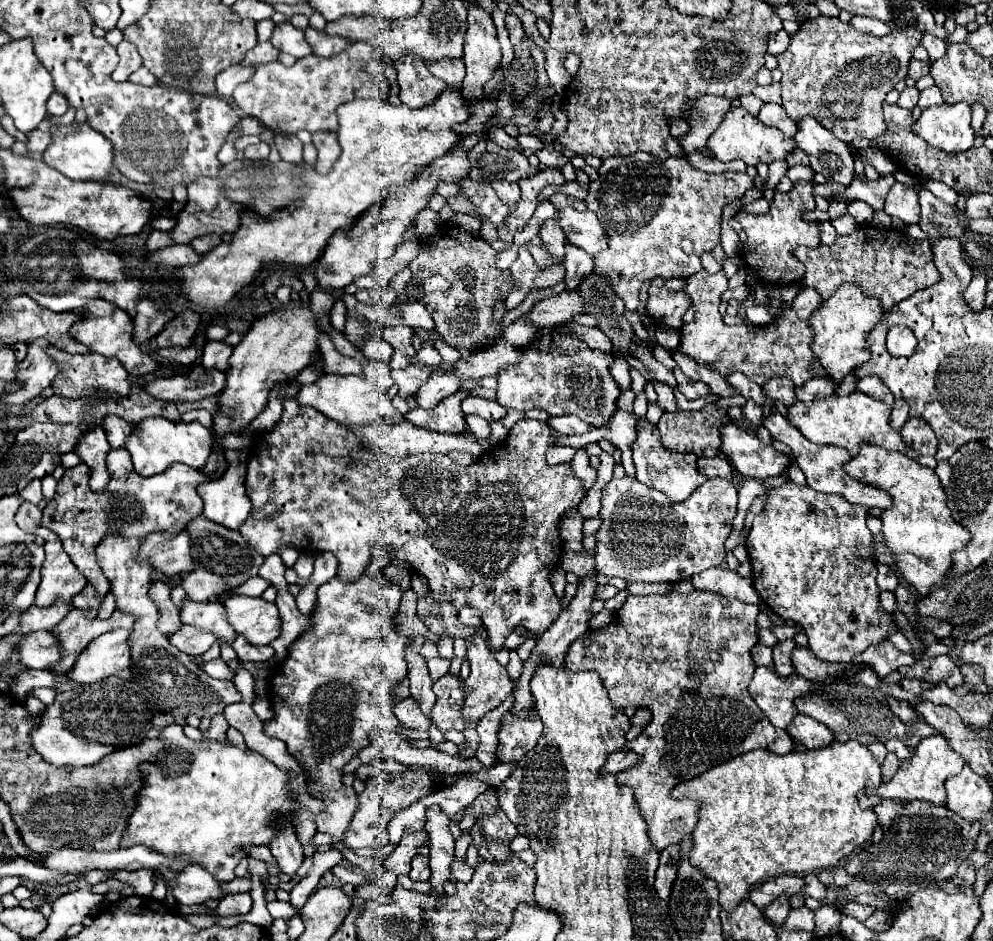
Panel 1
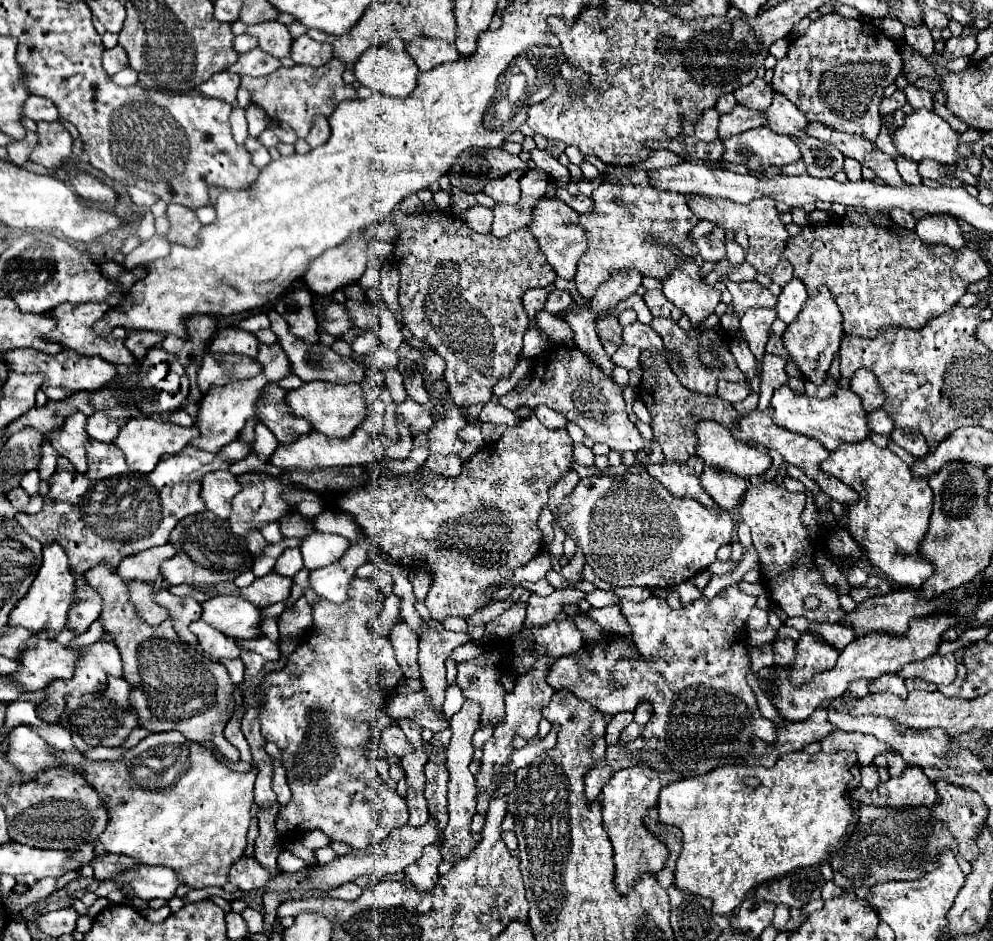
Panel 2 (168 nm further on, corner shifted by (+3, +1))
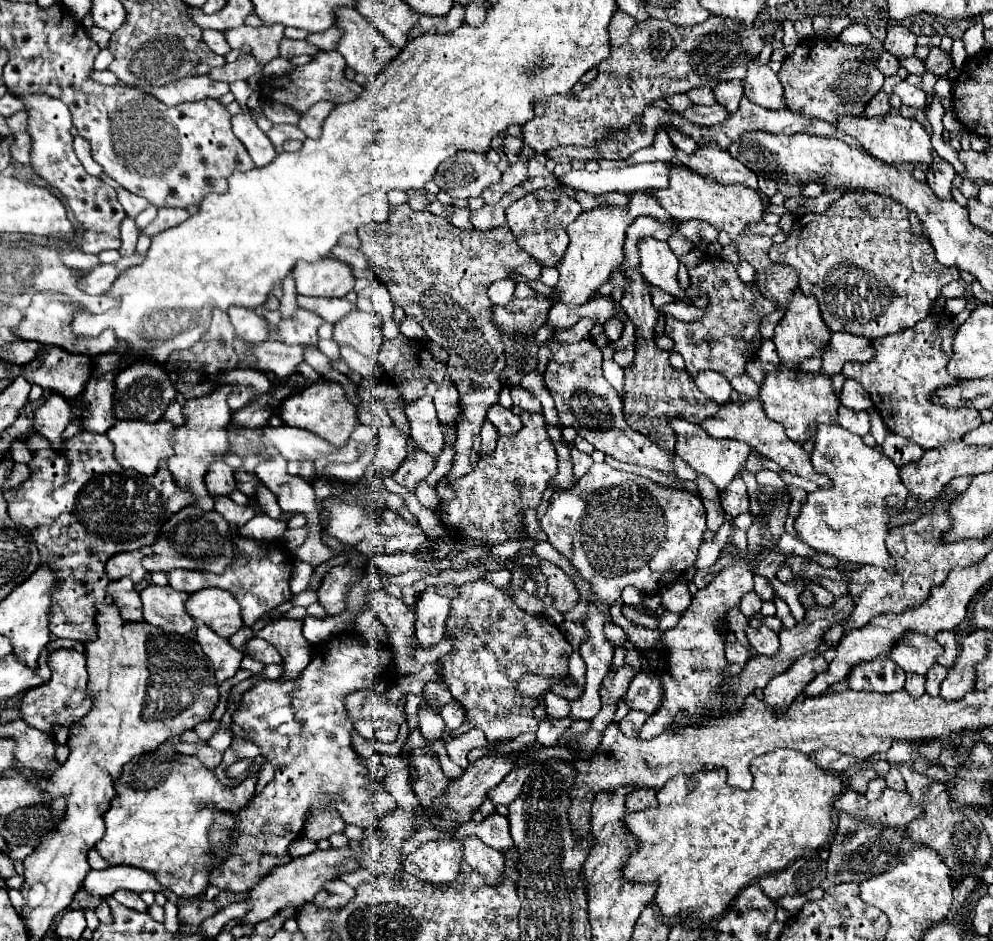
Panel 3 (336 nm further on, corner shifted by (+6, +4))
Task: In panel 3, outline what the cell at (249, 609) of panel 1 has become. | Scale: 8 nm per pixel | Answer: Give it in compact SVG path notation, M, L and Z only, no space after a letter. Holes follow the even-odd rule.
M212 587L212 589L200 589L192 593L186 603L186 609L194 619L206 623L224 639L228 639L238 629L242 629L240 605L224 589Z

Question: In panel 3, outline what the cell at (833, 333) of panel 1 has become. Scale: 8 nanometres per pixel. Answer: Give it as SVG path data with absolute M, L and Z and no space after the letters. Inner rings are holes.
M796 289L788 307L786 307L786 315L784 319L776 325L774 331L774 343L776 343L776 351L778 357L782 359L782 363L788 369L800 369L802 361L808 357L814 357L820 349L824 349L830 343L830 329L826 327L826 323L822 323L822 315L818 309L818 301L814 295L804 295L802 289Z

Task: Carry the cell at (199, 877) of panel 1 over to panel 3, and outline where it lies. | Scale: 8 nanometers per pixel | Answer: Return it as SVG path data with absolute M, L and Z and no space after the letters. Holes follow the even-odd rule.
M114 865L104 871L90 871L86 875L84 889L96 897L110 897L118 889L128 889L134 893L156 893L162 889L162 885L158 885L158 879L150 871L128 865Z

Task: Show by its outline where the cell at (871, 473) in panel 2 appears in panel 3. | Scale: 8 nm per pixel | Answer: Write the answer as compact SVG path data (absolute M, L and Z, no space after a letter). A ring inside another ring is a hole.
M818 425L812 449L812 465L816 471L824 471L834 487L818 489L808 495L800 515L796 517L796 531L800 539L814 551L834 555L838 561L856 565L882 567L894 573L894 557L886 549L886 537L890 531L892 513L888 511L888 497L894 495L904 499L904 509L896 515L912 513L920 501L902 485L898 467L886 459L876 447L868 447L858 435L842 429L840 425Z

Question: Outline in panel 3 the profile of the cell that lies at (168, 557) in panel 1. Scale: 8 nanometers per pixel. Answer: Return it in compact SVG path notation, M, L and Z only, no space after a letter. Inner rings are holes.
M142 547L138 551L126 551L126 553L116 553L108 563L106 563L106 573L110 579L122 579L130 577L134 583L140 583L146 575L142 569L142 559L152 553L152 547Z

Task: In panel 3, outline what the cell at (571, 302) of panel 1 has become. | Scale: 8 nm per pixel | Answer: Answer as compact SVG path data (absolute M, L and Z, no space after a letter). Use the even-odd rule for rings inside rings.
M640 217L636 219L636 223L632 223L626 231L626 243L624 243L624 263L620 265L620 271L630 271L630 269L638 269L640 265L640 257L638 257L638 241L642 237L670 237L672 229L658 223L652 217Z

